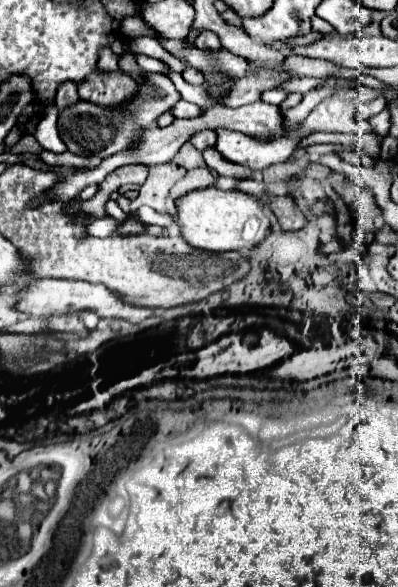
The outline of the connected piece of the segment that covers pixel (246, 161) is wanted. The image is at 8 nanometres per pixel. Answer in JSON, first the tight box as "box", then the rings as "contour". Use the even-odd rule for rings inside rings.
{"box":[216,129,304,171],"contour":[[[218,129],[216,133],[218,133],[216,151],[226,161],[246,165],[252,171],[286,161],[304,139],[304,137],[298,137],[298,139],[292,137],[292,139],[278,139],[262,145],[244,133],[234,133],[228,129]]]}

